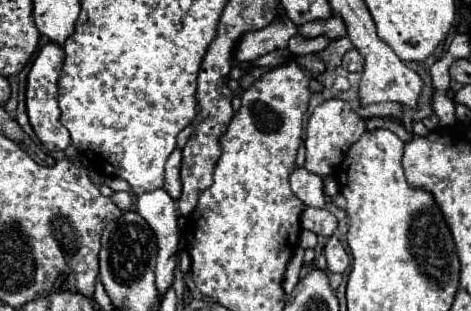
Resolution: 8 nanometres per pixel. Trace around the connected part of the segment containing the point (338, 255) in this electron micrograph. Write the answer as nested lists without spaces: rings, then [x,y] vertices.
[[[335,235],[329,237],[325,245],[325,257],[327,257],[327,269],[331,273],[343,273],[349,267],[349,255]]]

